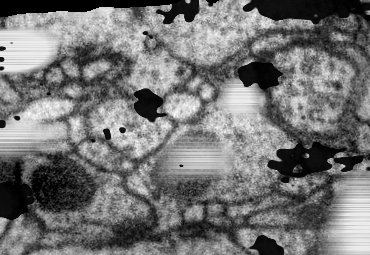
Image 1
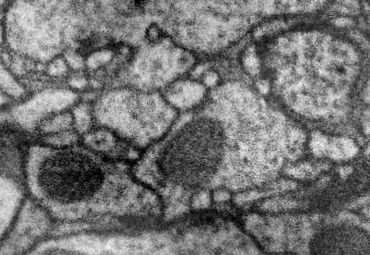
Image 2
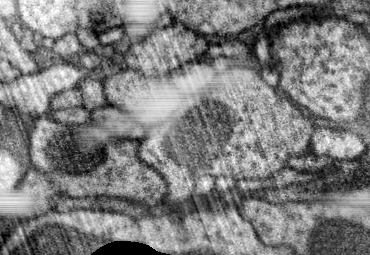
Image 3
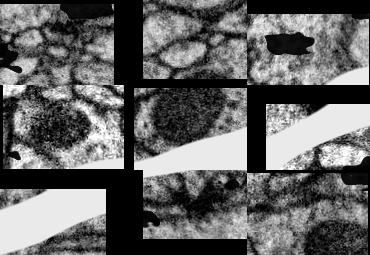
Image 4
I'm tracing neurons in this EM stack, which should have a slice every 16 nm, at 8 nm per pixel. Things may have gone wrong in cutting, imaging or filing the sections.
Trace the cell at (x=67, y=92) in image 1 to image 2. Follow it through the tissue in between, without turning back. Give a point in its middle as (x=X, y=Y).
(x=78, y=81)

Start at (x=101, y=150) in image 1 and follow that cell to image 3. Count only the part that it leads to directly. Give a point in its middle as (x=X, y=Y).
(x=113, y=120)

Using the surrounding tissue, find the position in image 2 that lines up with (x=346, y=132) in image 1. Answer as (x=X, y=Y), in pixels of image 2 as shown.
(x=350, y=116)

